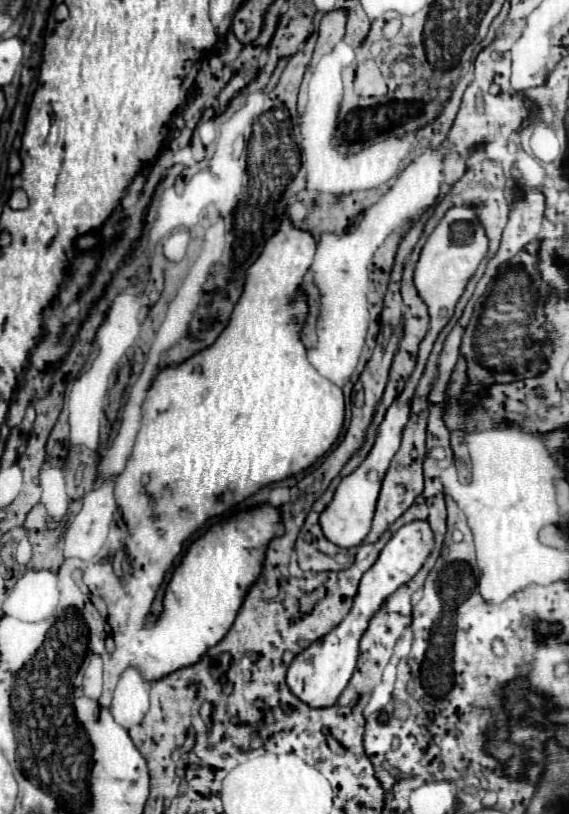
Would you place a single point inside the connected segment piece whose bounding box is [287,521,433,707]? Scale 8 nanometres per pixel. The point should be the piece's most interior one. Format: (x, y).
(317, 676)

